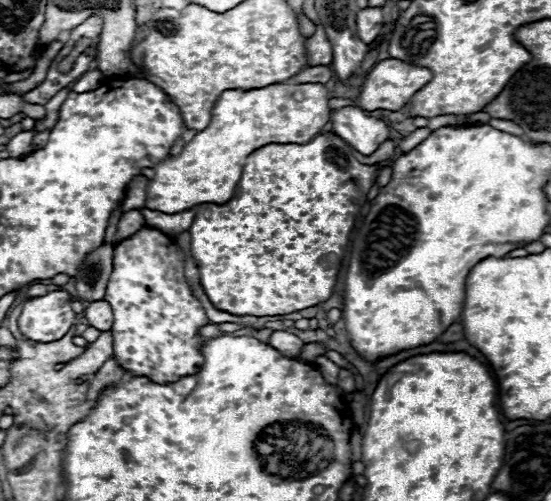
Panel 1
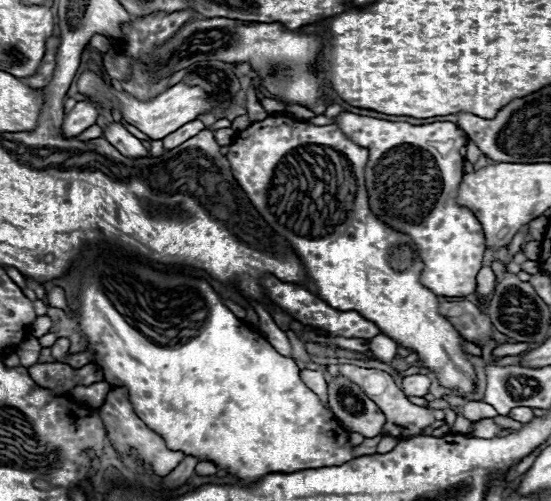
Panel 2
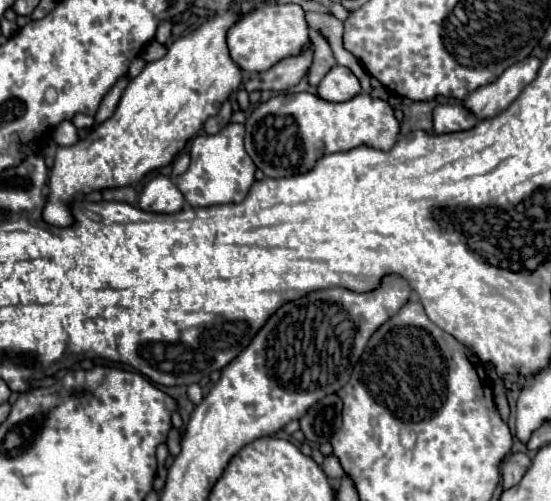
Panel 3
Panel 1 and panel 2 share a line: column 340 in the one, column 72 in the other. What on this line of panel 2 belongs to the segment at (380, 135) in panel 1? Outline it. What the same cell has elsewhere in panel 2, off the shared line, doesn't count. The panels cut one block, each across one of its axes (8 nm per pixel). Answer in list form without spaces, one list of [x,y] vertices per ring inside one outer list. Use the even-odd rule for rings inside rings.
[[[90,100],[78,102],[66,116],[62,122],[62,134],[64,138],[76,138],[80,132],[84,132],[86,128],[90,128],[98,118],[98,106]]]

